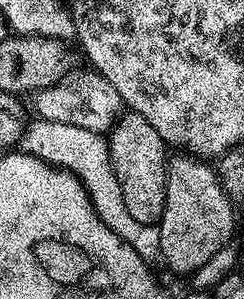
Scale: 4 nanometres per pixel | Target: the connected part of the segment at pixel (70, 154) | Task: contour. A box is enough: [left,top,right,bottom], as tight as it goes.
[20,119,162,266]

